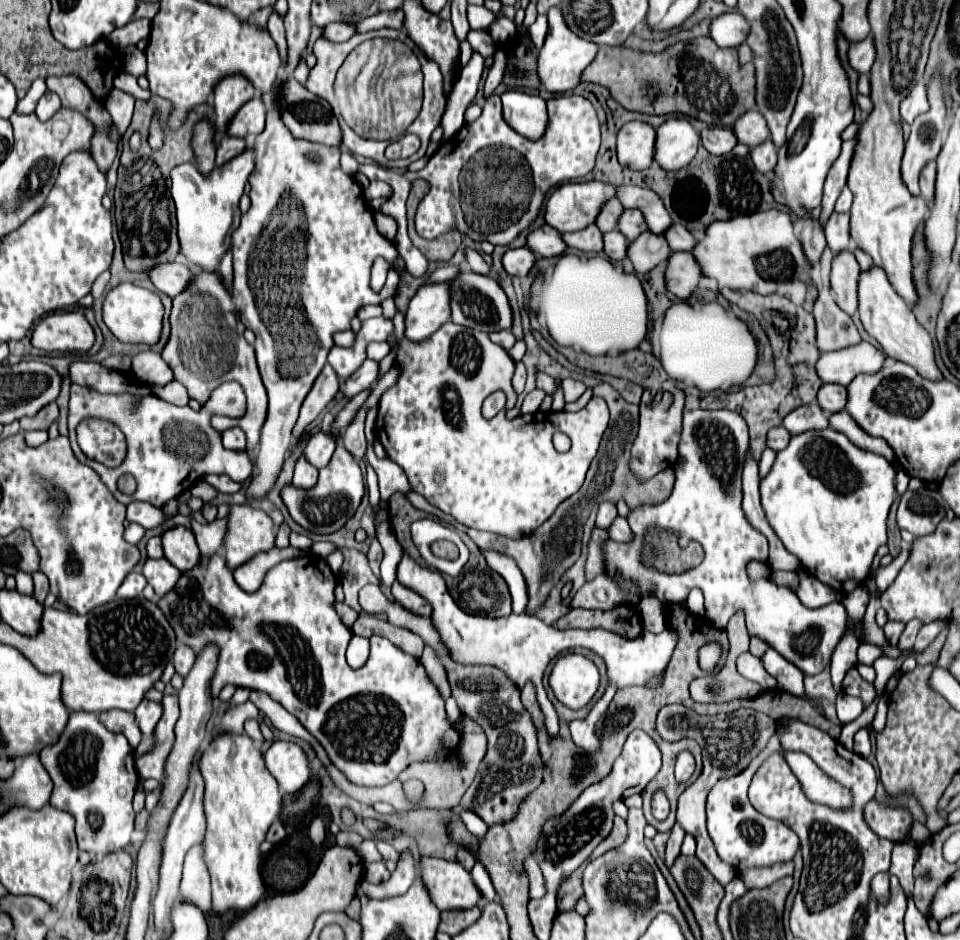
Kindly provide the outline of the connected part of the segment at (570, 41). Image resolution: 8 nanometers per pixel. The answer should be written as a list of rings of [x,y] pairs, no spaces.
[[[552,6],[548,10],[548,34],[544,40],[544,46],[538,56],[538,76],[548,92],[566,92],[580,84],[582,70],[594,60],[594,54],[598,52],[598,46],[594,42],[586,42],[578,38],[564,22],[560,6]]]

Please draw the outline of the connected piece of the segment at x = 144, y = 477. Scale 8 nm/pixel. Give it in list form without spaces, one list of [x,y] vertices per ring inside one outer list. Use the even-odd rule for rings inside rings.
[[[72,384],[70,388],[68,436],[70,436],[74,456],[82,464],[90,466],[100,476],[100,480],[108,486],[114,498],[122,504],[142,500],[160,508],[168,500],[192,488],[198,482],[198,478],[204,478],[206,474],[226,474],[234,482],[248,480],[252,474],[252,462],[248,454],[226,450],[222,446],[220,432],[216,432],[210,426],[210,418],[212,418],[212,412],[208,410],[208,406],[202,406],[198,412],[194,412],[190,406],[184,406],[184,408],[170,406],[168,402],[152,394],[144,396],[142,404],[136,404],[136,398],[130,394],[98,394],[96,390],[78,386],[78,384]],[[90,414],[118,424],[118,428],[126,434],[128,456],[122,462],[122,466],[114,470],[106,470],[106,466],[98,466],[98,462],[90,462],[90,458],[86,458],[82,450],[78,450],[78,442],[74,442],[74,426],[78,426],[78,422],[82,418],[88,418]],[[122,474],[132,474],[138,482],[138,490],[132,496],[126,496],[116,488],[116,480]]]

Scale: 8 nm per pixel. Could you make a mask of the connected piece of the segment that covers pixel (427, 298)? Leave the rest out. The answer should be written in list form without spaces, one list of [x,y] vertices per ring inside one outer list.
[[[426,284],[422,286],[408,304],[404,336],[410,342],[424,342],[444,322],[450,320],[450,292],[448,284]]]

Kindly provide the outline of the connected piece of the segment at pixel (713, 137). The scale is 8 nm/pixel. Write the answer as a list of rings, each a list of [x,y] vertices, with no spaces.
[[[708,128],[708,130],[702,130],[700,132],[700,142],[702,142],[702,146],[710,154],[716,154],[716,156],[728,154],[736,146],[734,132],[726,130],[726,128]]]

